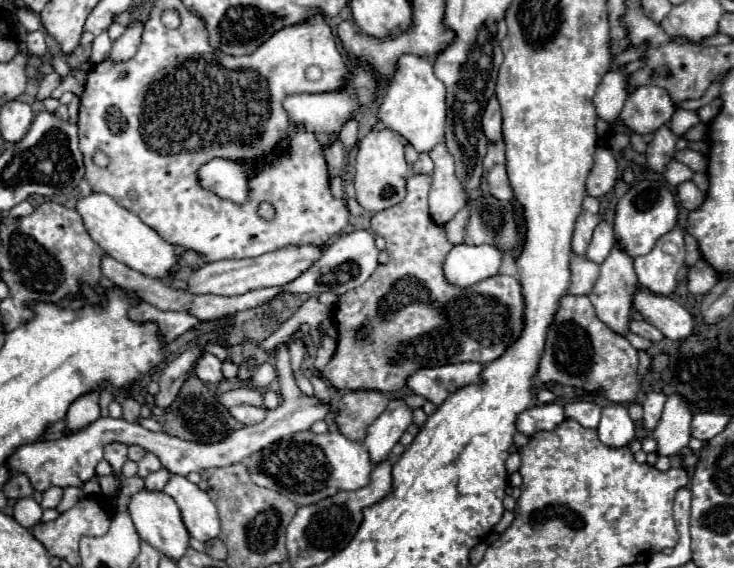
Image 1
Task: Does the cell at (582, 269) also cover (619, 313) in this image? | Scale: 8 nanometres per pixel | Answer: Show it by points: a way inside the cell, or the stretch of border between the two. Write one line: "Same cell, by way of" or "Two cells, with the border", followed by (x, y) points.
Two cells, with the border (589, 296), (589, 294), (592, 292), (592, 289), (594, 288), (594, 285), (596, 284), (596, 281), (599, 279), (600, 267)

